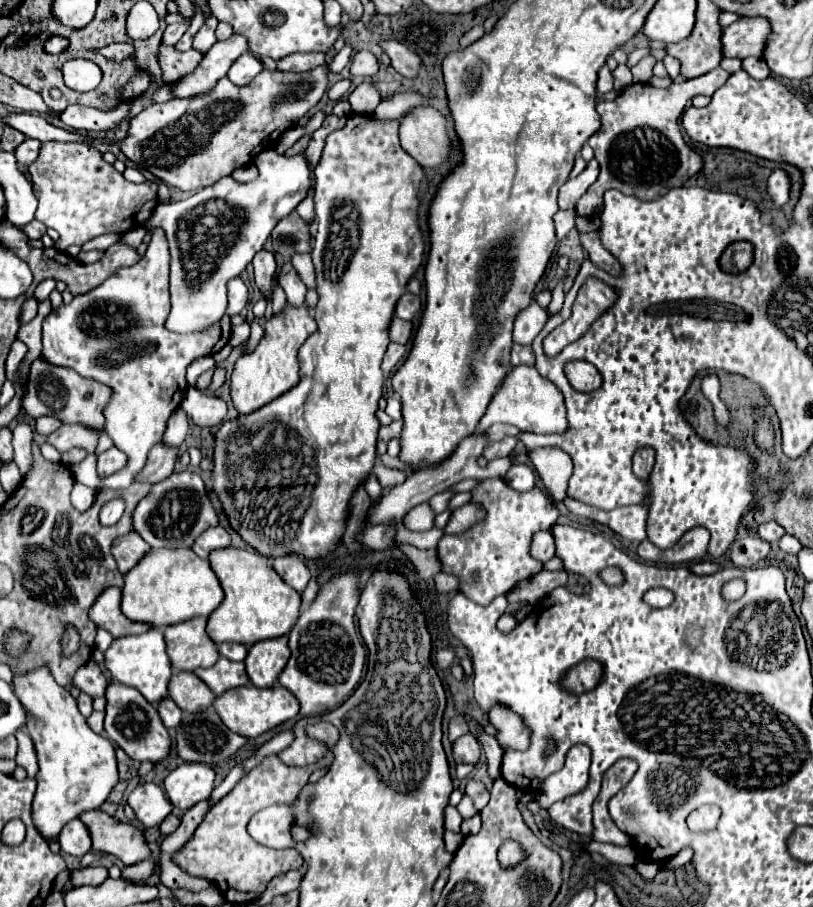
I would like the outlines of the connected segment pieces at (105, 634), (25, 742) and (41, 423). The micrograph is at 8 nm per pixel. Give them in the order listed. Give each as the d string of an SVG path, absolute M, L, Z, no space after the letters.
M101 627L97 628L97 634L95 637L96 649L104 653L110 647L113 640L114 640L113 636L108 631Z
M19 730L17 742L19 742L19 748L17 748L15 762L27 770L27 776L35 778L39 768L37 768L37 754L35 754L35 748L33 748L33 740L31 740L27 731Z
M43 416L43 418L35 420L33 430L37 430L37 434L41 434L41 436L47 436L47 434L55 432L55 428L59 428L59 426L61 426L59 420L55 420L53 416Z

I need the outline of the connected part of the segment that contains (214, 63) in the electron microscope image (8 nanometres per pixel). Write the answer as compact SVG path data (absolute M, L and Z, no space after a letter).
M233 34L231 38L213 44L213 48L203 56L201 64L175 84L173 94L177 98L187 98L199 92L207 92L209 88L213 88L213 84L217 84L219 78L227 74L233 60L245 54L247 50L249 42L241 34Z

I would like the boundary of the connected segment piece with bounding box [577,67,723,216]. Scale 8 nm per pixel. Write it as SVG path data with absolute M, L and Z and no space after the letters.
M717 67L691 80L671 82L669 88L631 84L623 88L613 102L599 102L597 112L601 114L601 130L595 132L587 144L595 152L601 174L579 198L577 214L593 216L595 206L603 204L603 194L609 188L617 188L623 194L641 200L655 200L695 176L703 168L703 158L681 138L679 118L689 98L695 94L712 96L722 85L721 67Z

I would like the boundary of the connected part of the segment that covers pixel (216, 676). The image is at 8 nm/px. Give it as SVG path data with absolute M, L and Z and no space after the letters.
M221 658L217 664L213 664L211 668L197 668L195 674L219 696L231 688L239 688L239 686L247 686L251 684L245 672L245 664L243 662L233 662L227 658Z

